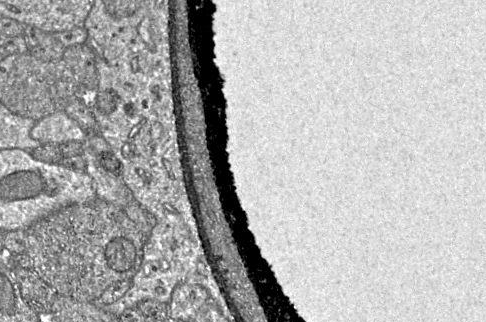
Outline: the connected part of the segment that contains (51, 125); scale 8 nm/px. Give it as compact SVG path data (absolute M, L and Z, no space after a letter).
M57 111L38 120L30 135L42 144L61 144L67 141L84 143L89 136L65 111Z

